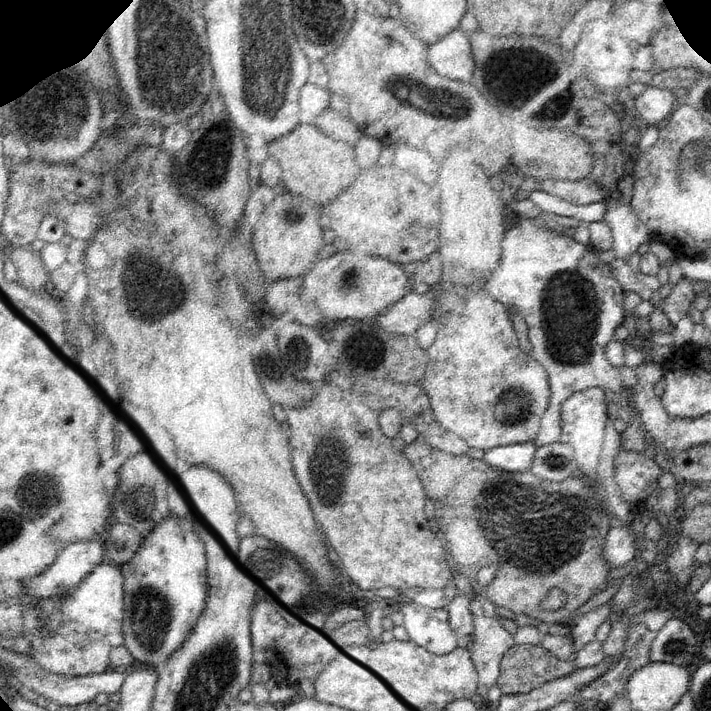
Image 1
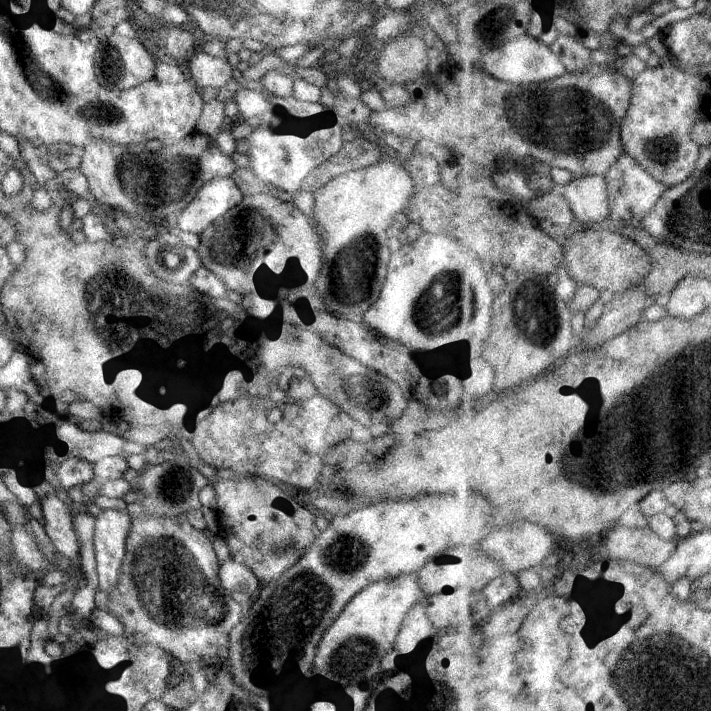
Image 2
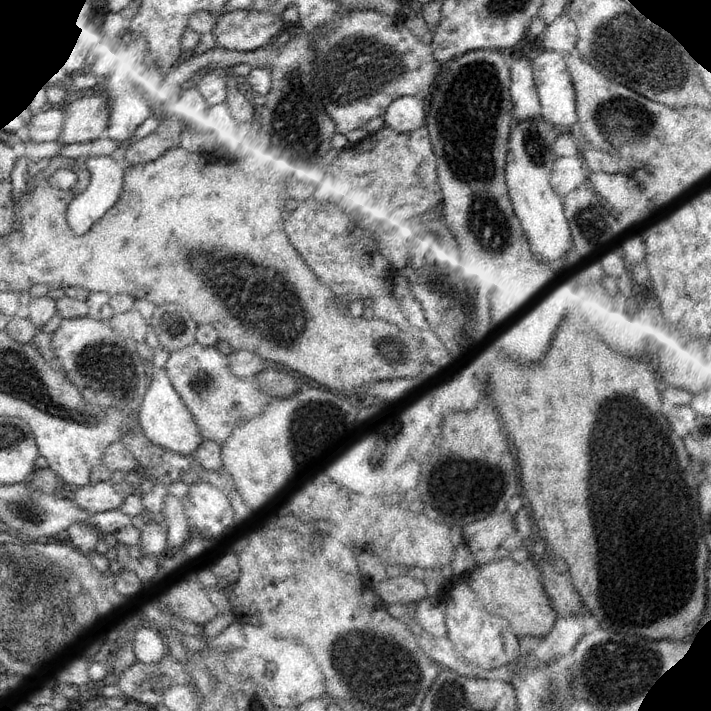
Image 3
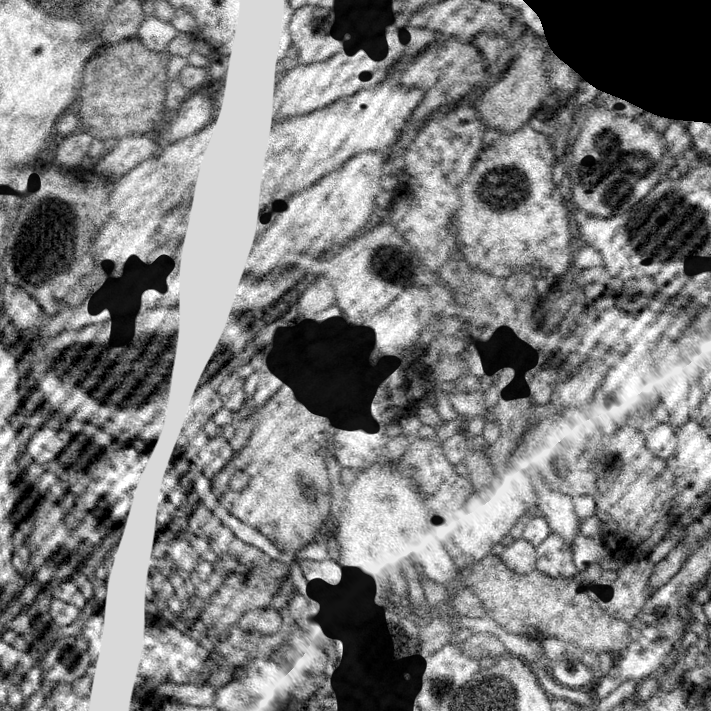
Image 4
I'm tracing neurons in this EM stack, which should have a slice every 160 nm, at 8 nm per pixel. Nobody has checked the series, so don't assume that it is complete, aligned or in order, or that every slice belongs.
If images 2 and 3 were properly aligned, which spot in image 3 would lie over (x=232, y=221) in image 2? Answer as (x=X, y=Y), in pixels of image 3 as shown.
(x=195, y=404)

